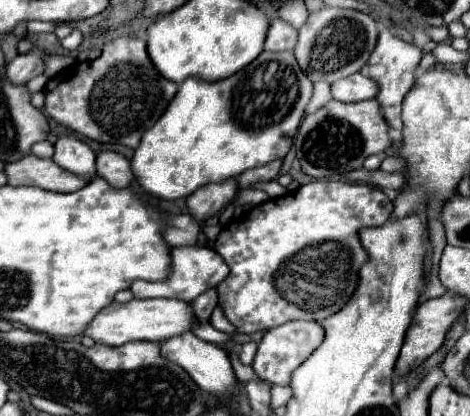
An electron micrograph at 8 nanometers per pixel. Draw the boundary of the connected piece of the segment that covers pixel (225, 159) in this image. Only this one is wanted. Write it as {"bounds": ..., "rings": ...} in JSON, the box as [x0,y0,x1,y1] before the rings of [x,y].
{"bounds":[130,52,312,200],"rings":[[[262,52],[246,68],[220,82],[188,78],[180,84],[178,94],[166,108],[164,116],[160,116],[160,120],[144,132],[144,138],[130,158],[132,174],[146,194],[158,200],[178,200],[188,198],[200,186],[224,182],[240,176],[244,170],[284,158],[292,148],[294,134],[298,132],[310,98],[312,82],[304,76],[304,72],[300,72],[292,52]]]}

